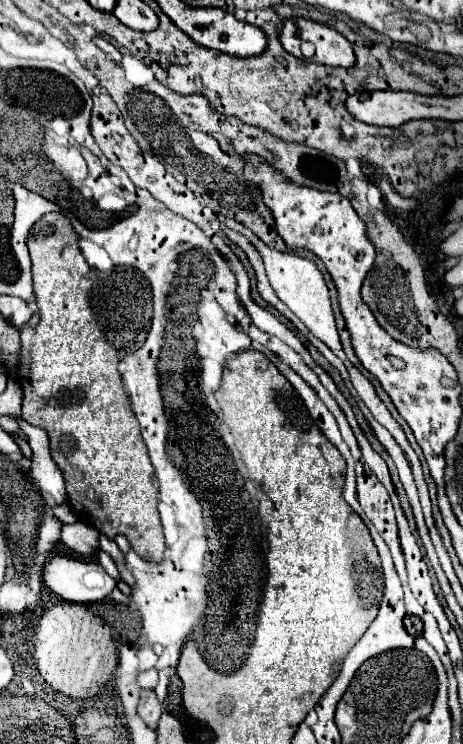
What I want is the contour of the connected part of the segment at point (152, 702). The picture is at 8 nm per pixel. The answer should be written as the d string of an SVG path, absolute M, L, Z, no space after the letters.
M141 690L141 702L137 712L149 728L157 728L157 722L161 718L161 702L157 700L157 694L153 690Z

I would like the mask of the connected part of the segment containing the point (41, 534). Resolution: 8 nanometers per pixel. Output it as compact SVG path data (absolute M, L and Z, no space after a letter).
M55 516L47 518L41 524L39 532L37 532L37 540L35 540L33 552L35 554L47 554L47 552L51 552L55 548L55 544L59 542L59 528L61 528L61 522L57 522Z

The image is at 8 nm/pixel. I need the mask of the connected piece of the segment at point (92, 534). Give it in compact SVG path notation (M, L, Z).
M75 522L73 526L63 526L61 528L61 540L63 544L73 550L73 552L79 552L79 554L95 554L99 550L99 532L85 524L85 522Z

